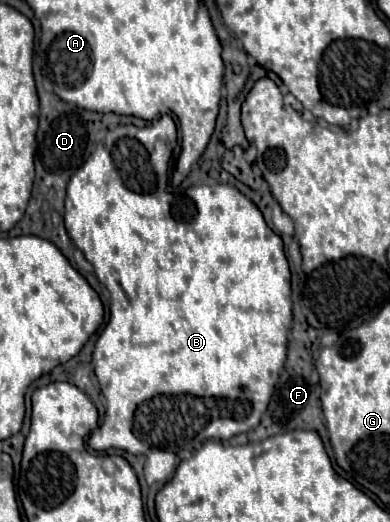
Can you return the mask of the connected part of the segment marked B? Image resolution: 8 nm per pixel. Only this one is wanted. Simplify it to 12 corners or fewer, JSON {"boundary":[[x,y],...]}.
{"boundary":[[117,126],[65,228],[111,294],[109,448],[259,422],[283,240],[229,184],[169,194],[177,128]]}

